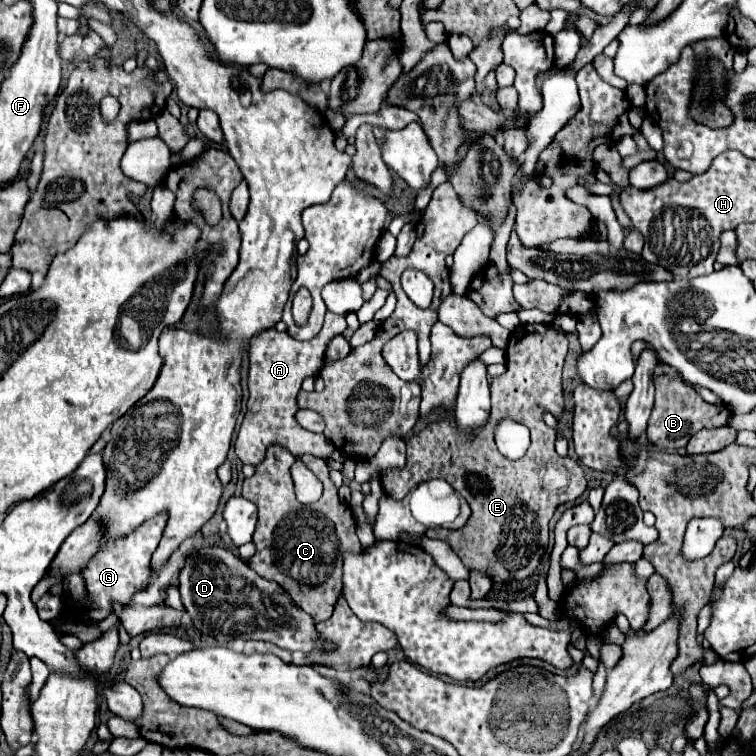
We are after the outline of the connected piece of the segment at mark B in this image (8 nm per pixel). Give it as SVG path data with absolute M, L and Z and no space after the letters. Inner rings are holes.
M658 363L656 367L658 367L658 371L654 373L656 401L654 401L652 415L648 419L648 441L652 445L656 445L658 449L680 449L680 447L686 447L688 439L700 429L704 427L714 429L728 423L730 411L722 401L714 405L702 401L702 397L678 377L676 369L672 369L666 363Z

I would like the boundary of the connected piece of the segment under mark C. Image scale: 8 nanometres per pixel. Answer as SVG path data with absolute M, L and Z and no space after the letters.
M270 445L264 461L256 465L256 473L250 479L244 479L242 497L258 505L258 525L254 533L256 555L248 561L248 565L260 577L276 581L292 597L292 601L318 623L330 619L334 605L340 599L344 551L358 553L362 547L356 537L356 521L352 511L340 501L338 489L330 481L326 463L312 455L300 455L300 459L324 483L324 495L312 505L298 503L290 477L294 457L282 445Z

